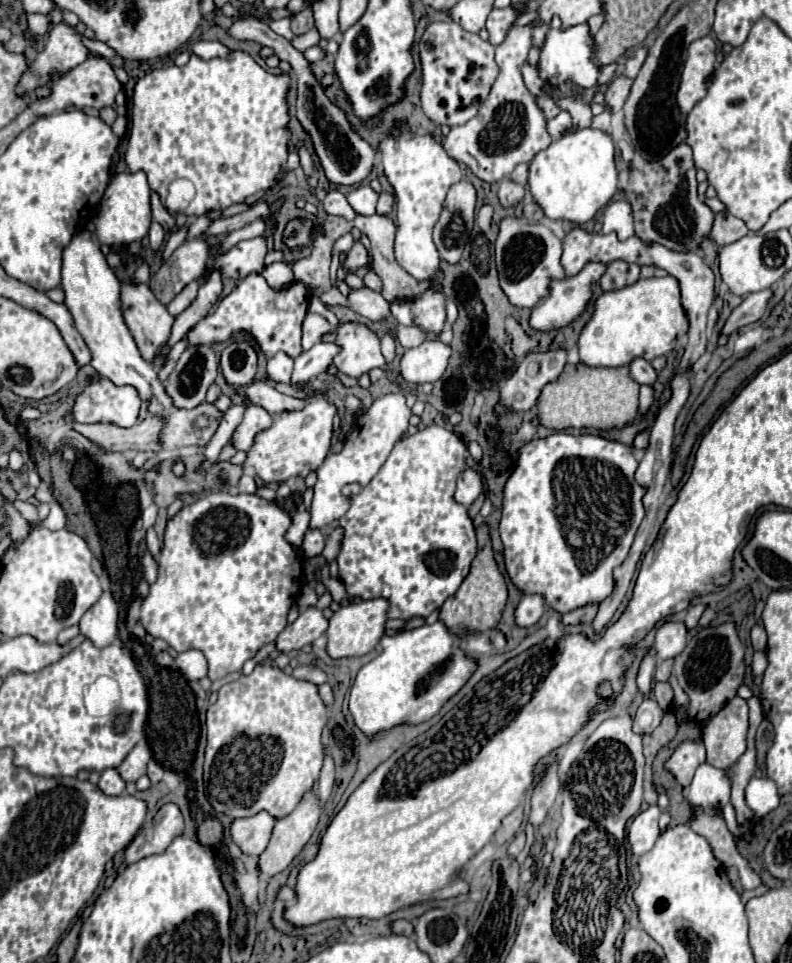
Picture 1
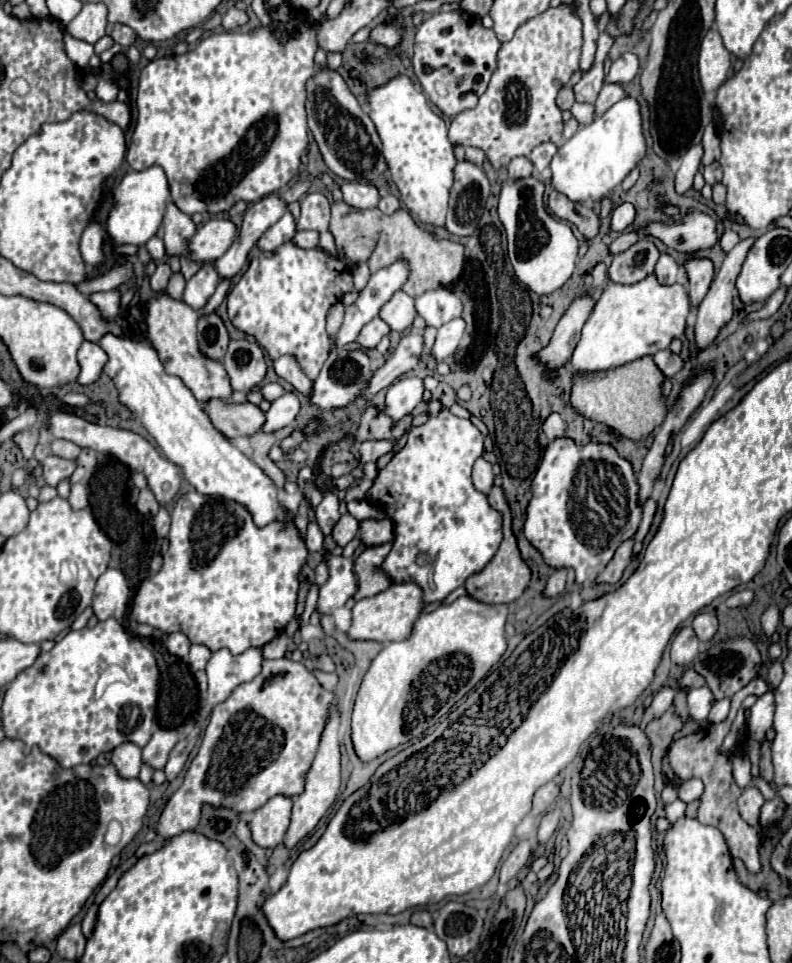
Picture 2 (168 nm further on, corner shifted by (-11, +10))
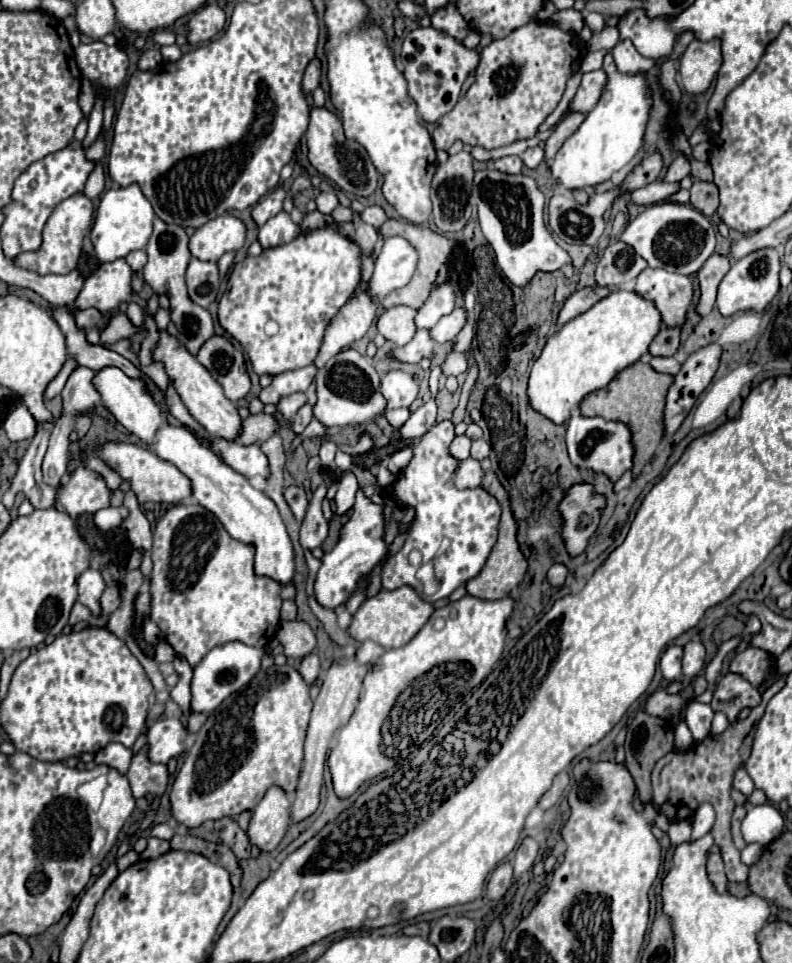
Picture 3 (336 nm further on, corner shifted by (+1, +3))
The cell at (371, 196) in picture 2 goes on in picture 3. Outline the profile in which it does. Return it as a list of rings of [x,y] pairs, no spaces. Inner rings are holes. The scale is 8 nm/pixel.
[[[321,192],[317,198],[315,198],[315,204],[317,204],[317,210],[321,214],[331,214],[333,208],[339,204],[337,196],[333,192]]]

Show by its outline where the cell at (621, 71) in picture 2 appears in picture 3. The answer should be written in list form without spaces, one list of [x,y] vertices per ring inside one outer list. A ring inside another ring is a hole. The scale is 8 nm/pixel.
[[[595,70],[595,72],[587,72],[583,74],[583,80],[581,80],[581,86],[577,90],[577,94],[573,96],[573,100],[569,102],[569,108],[567,112],[573,114],[573,112],[589,112],[591,108],[595,108],[595,104],[599,102],[599,96],[603,92],[603,86],[607,82],[607,76],[603,70]]]

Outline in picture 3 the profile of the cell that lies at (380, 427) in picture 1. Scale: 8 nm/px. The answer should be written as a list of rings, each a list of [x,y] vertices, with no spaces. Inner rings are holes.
[[[391,370],[381,378],[381,392],[387,400],[387,410],[409,408],[417,398],[417,382],[403,370]]]

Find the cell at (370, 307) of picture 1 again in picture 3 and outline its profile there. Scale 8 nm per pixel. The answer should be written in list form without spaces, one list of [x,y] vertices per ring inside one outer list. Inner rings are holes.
[[[407,306],[387,308],[377,320],[379,332],[395,346],[405,346],[415,336],[415,310]]]

